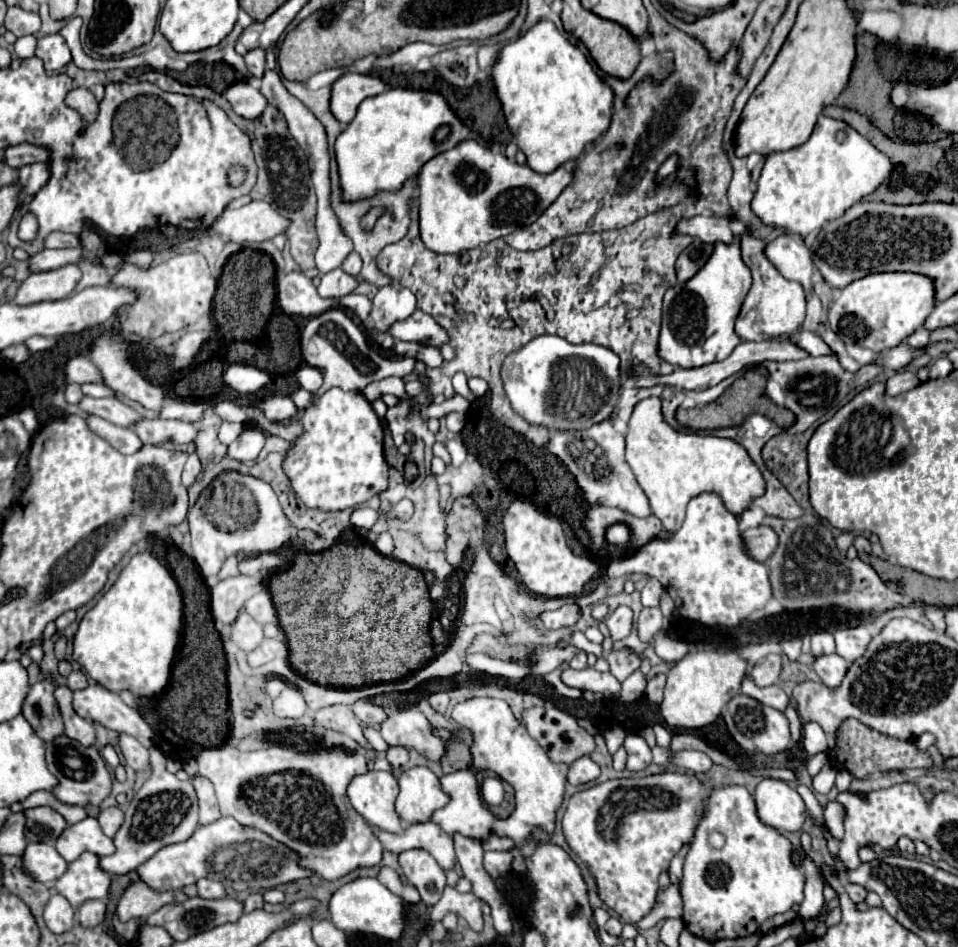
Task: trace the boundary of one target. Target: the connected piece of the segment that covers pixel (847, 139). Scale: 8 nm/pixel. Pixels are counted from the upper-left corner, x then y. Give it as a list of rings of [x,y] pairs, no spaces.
[[[820,115],[810,139],[790,151],[770,153],[762,181],[752,199],[752,211],[774,227],[784,227],[800,237],[820,231],[826,221],[840,217],[848,207],[870,195],[890,173],[892,163],[868,139],[844,121]]]

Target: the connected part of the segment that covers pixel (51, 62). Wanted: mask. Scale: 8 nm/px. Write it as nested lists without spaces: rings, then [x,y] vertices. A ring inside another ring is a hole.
[[[58,33],[44,35],[44,37],[38,39],[36,57],[40,57],[44,61],[44,69],[48,73],[58,71],[58,69],[62,69],[64,65],[68,65],[72,61],[70,47],[66,45],[62,35],[58,35]]]

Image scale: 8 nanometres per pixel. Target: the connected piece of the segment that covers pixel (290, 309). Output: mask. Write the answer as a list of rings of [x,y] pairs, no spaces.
[[[302,271],[286,273],[276,283],[276,301],[288,315],[314,317],[336,305],[334,299],[322,299],[312,285],[312,279]]]

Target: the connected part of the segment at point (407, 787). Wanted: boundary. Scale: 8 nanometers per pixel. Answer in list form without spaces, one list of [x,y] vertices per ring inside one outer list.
[[[412,767],[400,775],[400,793],[396,799],[396,813],[406,825],[426,823],[432,813],[444,805],[448,805],[448,795],[440,789],[440,779],[428,767]]]

